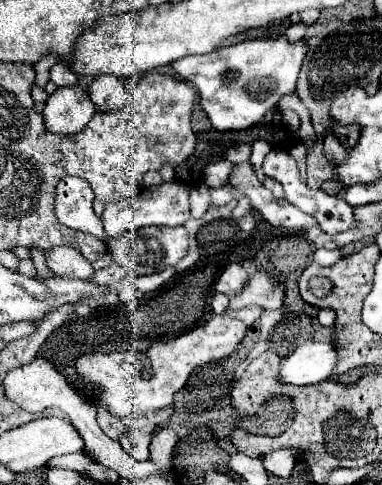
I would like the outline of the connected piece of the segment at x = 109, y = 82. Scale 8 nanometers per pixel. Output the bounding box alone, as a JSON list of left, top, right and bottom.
[89,75,127,111]

